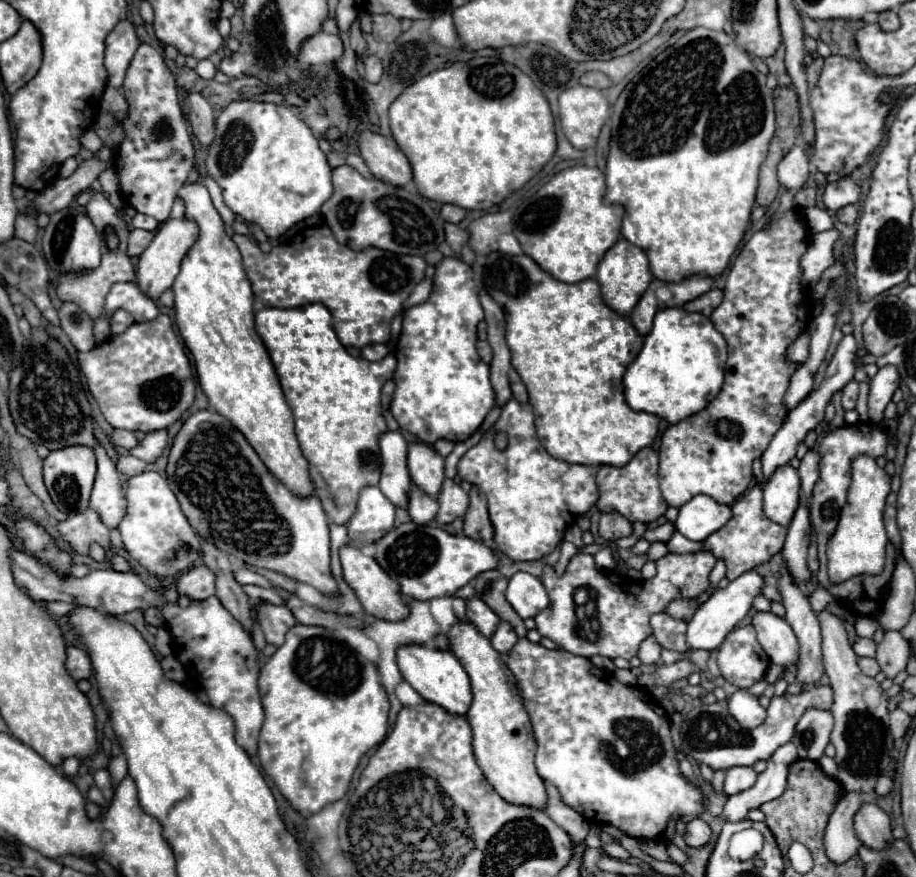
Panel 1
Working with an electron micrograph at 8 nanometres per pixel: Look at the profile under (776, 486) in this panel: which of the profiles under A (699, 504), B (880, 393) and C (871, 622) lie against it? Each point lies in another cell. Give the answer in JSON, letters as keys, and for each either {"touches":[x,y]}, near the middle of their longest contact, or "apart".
{"A":"apart","B":"apart","C":"apart"}

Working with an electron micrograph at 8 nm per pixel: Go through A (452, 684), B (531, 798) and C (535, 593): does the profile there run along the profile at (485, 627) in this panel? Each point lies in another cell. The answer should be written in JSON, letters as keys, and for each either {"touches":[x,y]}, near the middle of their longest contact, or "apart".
{"A":"apart","B":{"touches":[477,629]},"C":"apart"}

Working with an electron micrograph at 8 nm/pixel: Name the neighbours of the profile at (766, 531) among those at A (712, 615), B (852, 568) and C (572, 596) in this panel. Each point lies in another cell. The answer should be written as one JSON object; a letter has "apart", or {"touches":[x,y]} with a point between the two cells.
{"A":{"touches":[741,574]},"B":"apart","C":{"touches":[710,553]}}

